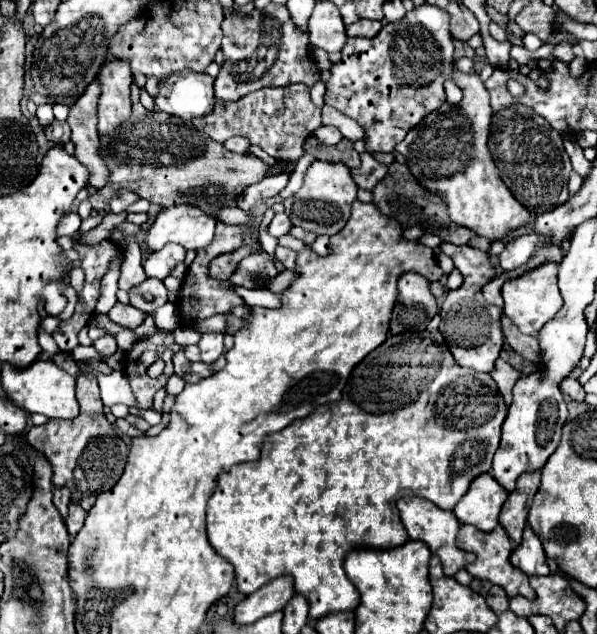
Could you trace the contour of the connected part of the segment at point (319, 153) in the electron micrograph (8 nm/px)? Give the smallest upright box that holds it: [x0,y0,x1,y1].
[304,135,360,169]

